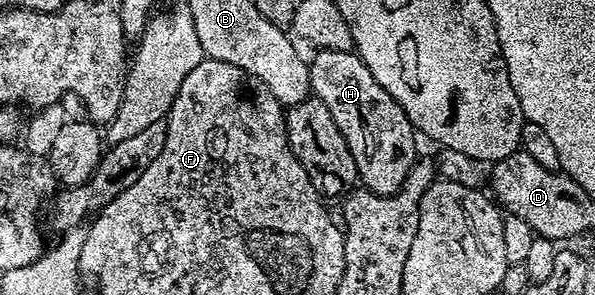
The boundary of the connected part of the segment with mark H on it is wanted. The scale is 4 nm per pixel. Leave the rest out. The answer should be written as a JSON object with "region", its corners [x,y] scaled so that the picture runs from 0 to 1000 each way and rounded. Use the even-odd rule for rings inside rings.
{"region":[[[541,169],[526,186],[531,190],[523,193],[518,217],[523,319],[555,369],[561,424],[568,424],[575,464],[582,464],[582,492],[588,492],[588,519],[595,519],[603,617],[630,661],[669,658],[692,583],[692,563],[703,549],[703,447],[689,397],[682,397],[676,356],[629,275],[629,247],[615,234],[603,186],[592,173]]]}

